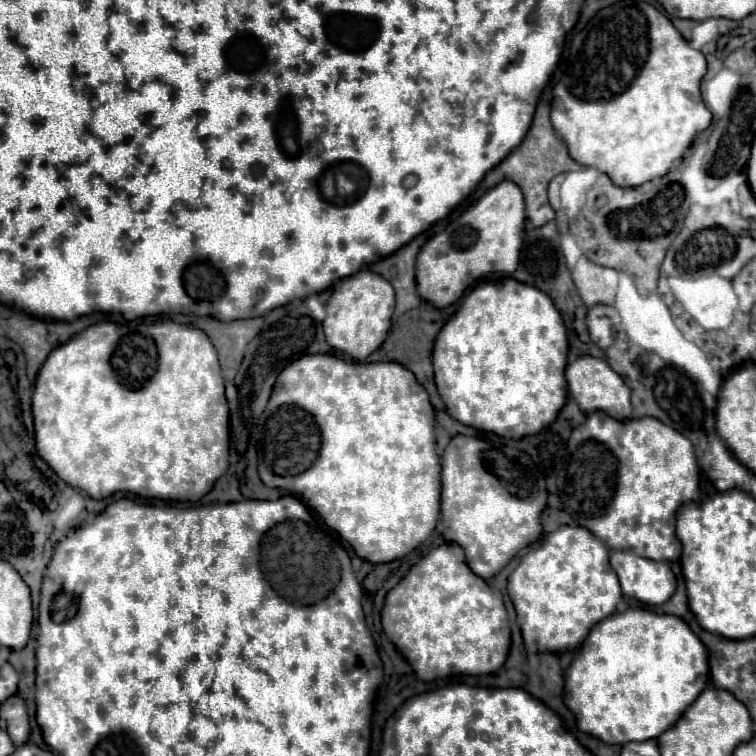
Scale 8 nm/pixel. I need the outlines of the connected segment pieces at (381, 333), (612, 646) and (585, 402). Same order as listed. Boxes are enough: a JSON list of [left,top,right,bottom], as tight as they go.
[[324,270,394,360],[566,608,708,744],[566,356,632,420]]

